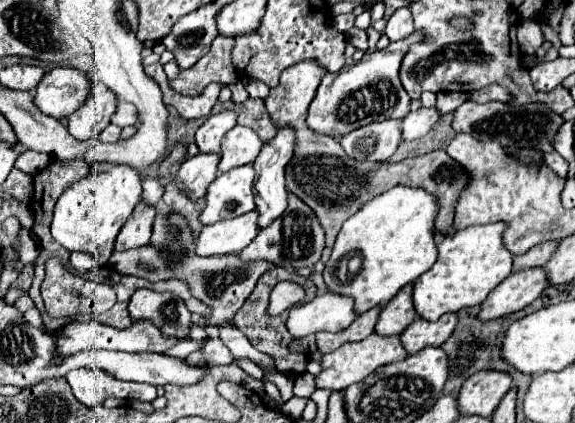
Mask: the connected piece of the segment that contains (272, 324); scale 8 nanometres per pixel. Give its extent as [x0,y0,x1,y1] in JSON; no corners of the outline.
[235,267,317,375]

